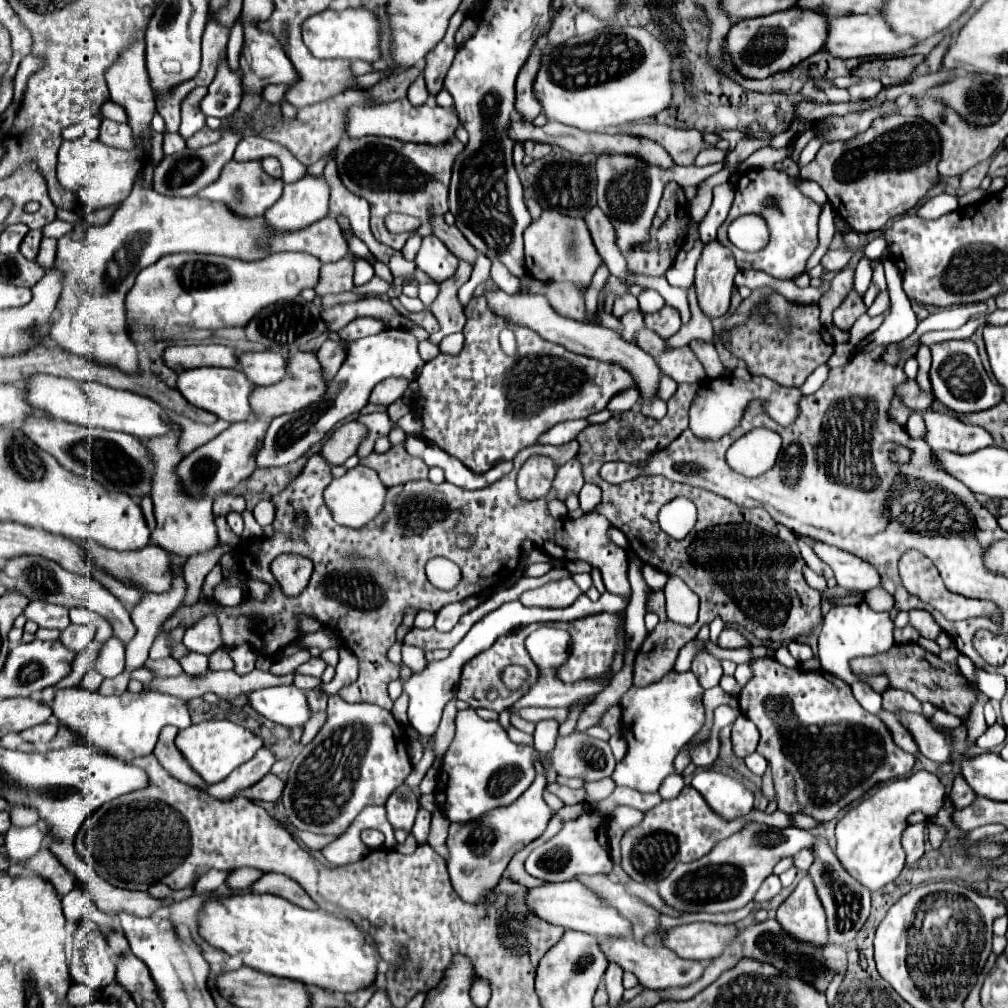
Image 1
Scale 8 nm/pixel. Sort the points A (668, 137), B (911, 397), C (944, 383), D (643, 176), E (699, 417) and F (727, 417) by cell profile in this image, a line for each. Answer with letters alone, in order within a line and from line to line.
A
B
C
D
E F

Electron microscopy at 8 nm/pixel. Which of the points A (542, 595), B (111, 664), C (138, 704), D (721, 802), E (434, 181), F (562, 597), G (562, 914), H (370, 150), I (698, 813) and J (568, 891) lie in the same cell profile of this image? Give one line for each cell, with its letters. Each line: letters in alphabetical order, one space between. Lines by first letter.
A F
B
C
D
E H
G J
I

